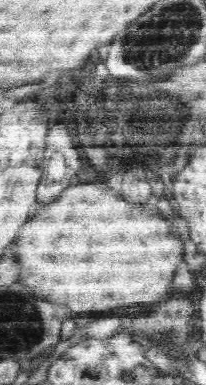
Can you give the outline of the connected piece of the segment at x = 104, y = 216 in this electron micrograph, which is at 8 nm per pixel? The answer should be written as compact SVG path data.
M72 184L57 202L49 204L23 224L17 237L19 261L25 267L20 280L25 280L25 286L33 286L33 290L47 300L93 313L133 304L151 304L167 298L171 282L185 264L185 242L175 222L165 218L155 206L129 202L113 188L107 188L105 184L101 188L101 184Z

